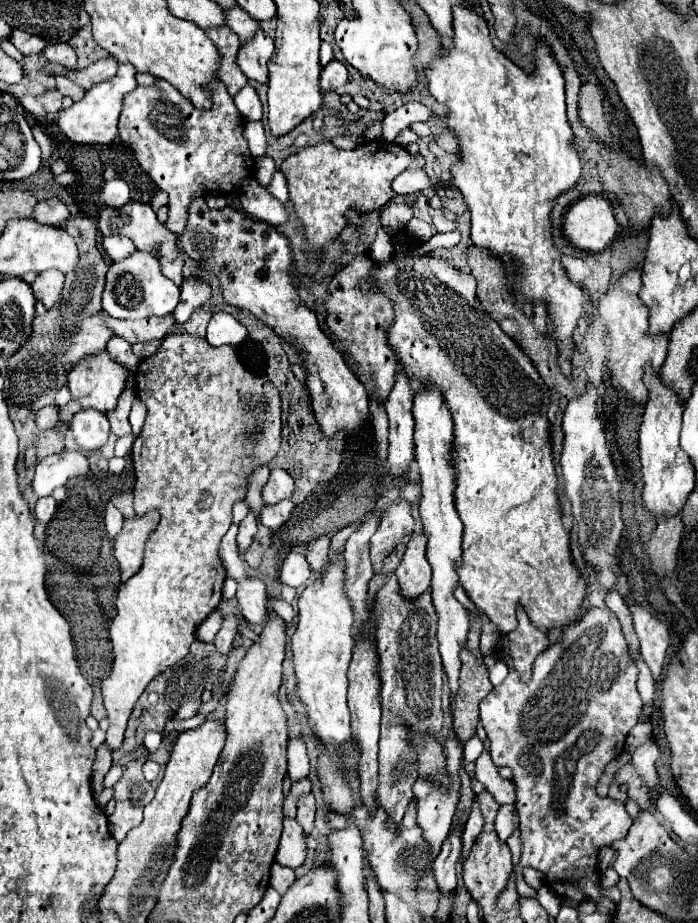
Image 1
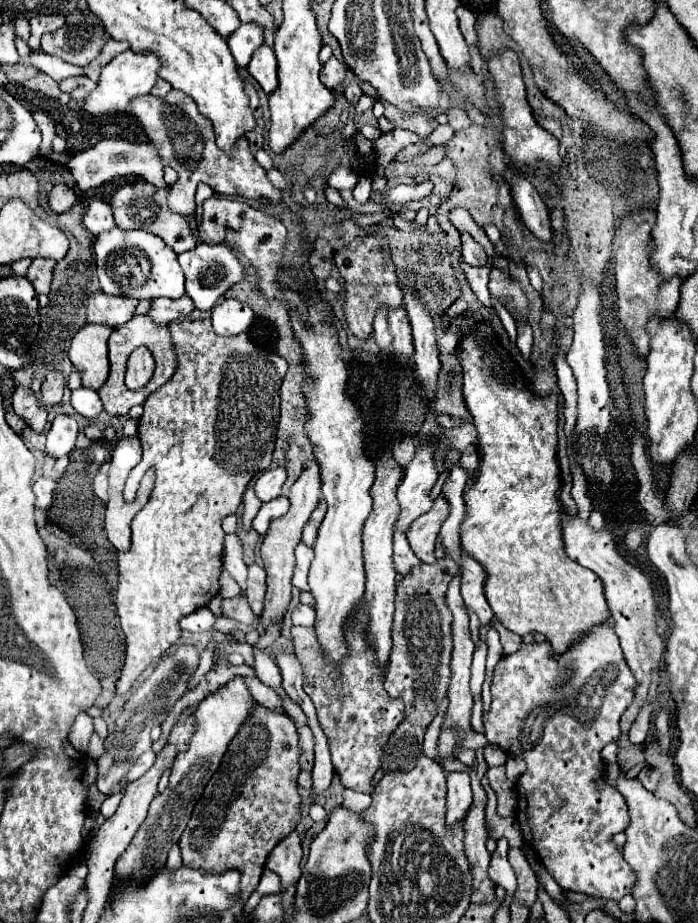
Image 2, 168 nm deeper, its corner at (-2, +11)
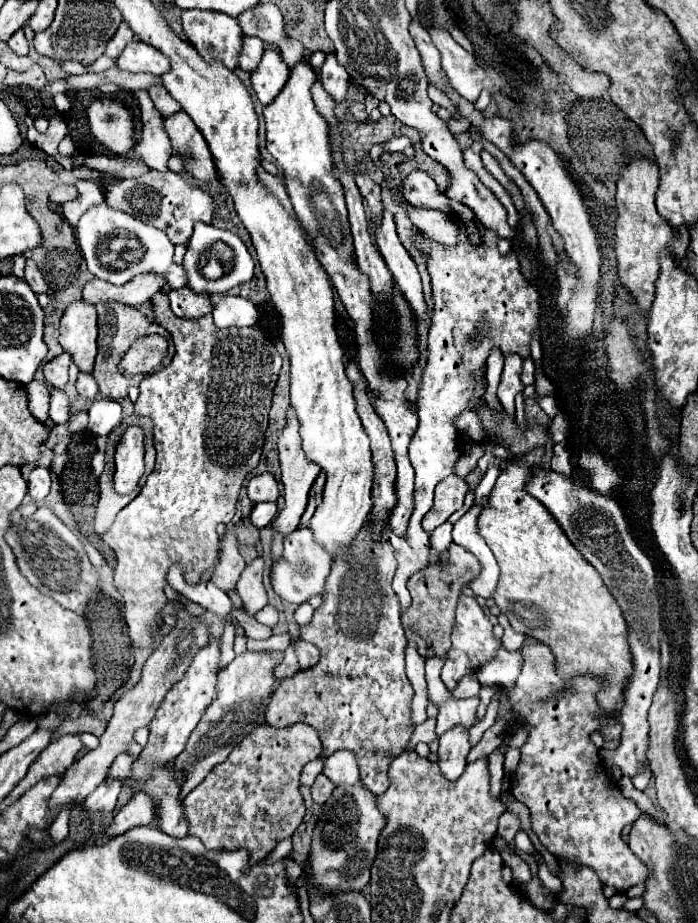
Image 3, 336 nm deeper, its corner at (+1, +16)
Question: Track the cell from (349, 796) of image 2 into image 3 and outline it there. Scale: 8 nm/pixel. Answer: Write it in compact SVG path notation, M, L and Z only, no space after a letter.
M338 750L336 754L330 754L328 760L324 760L324 774L336 784L354 784L360 778L356 756L348 750Z

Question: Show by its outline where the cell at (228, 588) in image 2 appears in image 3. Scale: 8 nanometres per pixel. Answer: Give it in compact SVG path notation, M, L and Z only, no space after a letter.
M232 532L226 534L226 538L222 540L222 554L220 554L220 562L212 572L210 580L220 588L227 592L230 588L235 588L236 582L240 577L240 572L244 570L244 558L240 556L238 548L236 548L236 536Z

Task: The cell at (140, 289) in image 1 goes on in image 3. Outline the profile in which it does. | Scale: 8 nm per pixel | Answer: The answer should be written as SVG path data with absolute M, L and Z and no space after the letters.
M106 202L92 206L82 214L82 218L76 226L76 240L80 244L88 270L96 278L106 280L110 284L126 284L136 274L150 272L150 270L164 276L172 288L186 286L186 282L188 282L184 268L172 262L174 246L162 230L158 230L150 224L144 224L130 214L114 210Z

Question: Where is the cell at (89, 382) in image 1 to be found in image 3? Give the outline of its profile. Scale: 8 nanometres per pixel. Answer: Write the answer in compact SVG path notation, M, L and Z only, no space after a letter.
M70 302L60 318L60 344L82 372L92 372L96 358L96 308L90 302Z

